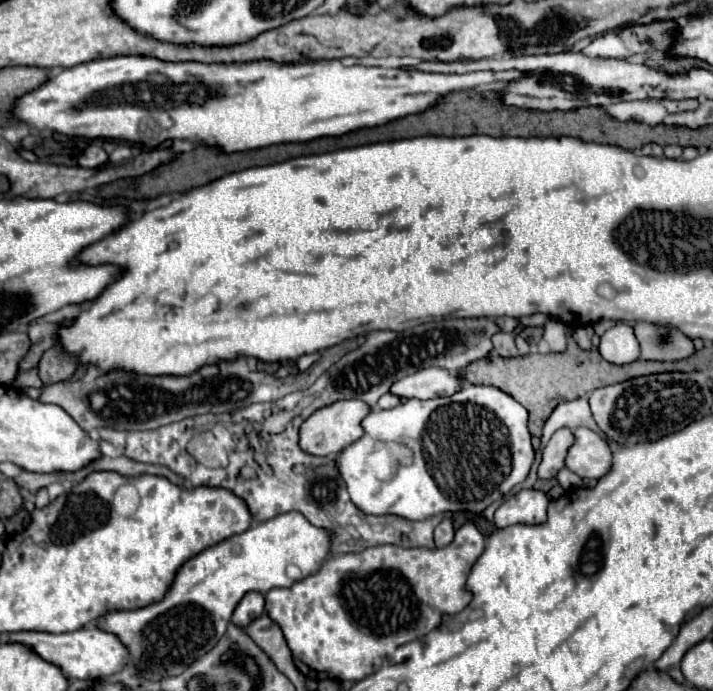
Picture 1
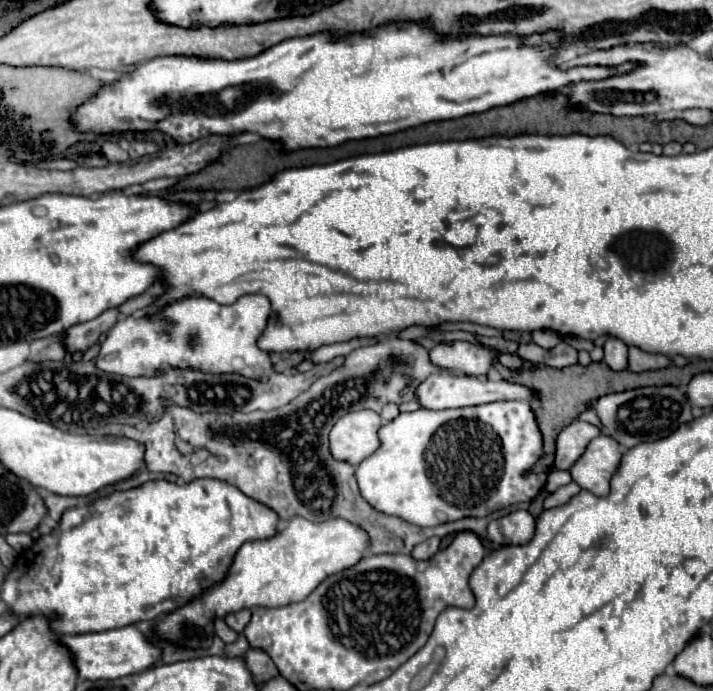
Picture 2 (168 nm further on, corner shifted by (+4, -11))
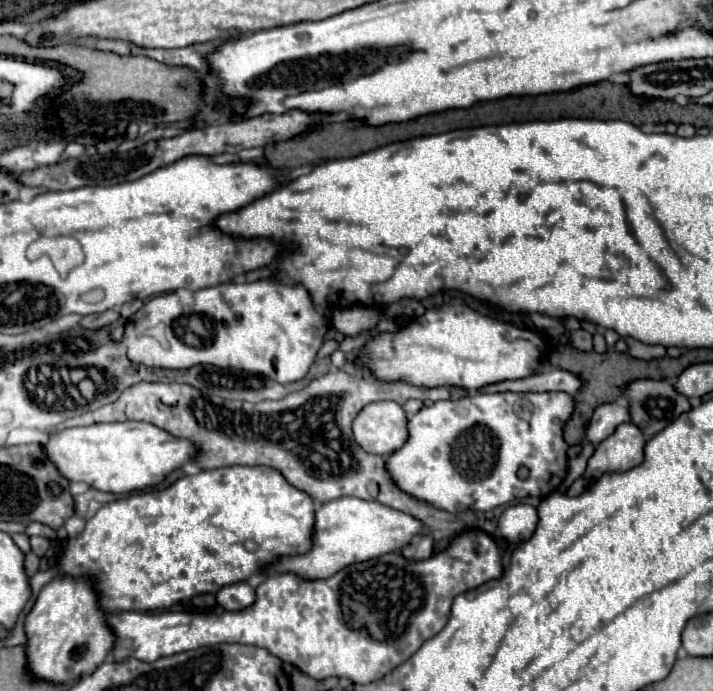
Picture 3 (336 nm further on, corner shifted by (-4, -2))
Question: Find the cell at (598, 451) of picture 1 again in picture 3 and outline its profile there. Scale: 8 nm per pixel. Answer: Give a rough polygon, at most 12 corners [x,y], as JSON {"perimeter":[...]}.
{"perimeter":[[620,425],[588,459],[584,479],[628,471],[644,461],[646,437]]}

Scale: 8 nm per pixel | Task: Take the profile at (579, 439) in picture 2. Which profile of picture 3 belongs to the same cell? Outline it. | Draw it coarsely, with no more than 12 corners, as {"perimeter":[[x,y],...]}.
{"perimeter":[[606,403],[594,411],[586,441],[598,445],[618,425],[630,421],[626,403]]}

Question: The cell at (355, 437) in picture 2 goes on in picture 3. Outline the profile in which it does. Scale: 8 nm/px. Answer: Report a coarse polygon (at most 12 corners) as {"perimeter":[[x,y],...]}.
{"perimeter":[[394,401],[366,405],[354,419],[364,451],[390,455],[408,439]]}

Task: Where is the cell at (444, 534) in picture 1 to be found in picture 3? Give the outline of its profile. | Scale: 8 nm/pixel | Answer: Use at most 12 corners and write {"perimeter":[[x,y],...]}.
{"perimeter":[[418,535],[400,551],[406,559],[422,561],[432,555],[432,535]]}

